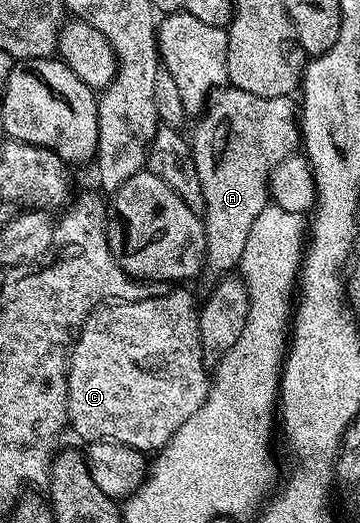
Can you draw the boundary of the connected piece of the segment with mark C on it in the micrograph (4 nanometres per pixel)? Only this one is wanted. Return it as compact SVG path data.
M173 287L170 289L173 289L170 293L168 290L162 292L159 297L144 297L141 301L119 301L102 304L94 309L90 313L89 318L86 319L85 325L82 327L76 341L74 341L71 350L73 366L68 366L67 369L69 375L68 424L71 426L71 429L74 429L82 437L82 442L114 441L120 445L129 445L132 449L156 451L168 443L171 435L175 435L175 431L179 431L179 427L183 427L183 423L187 423L187 419L191 419L191 415L195 415L195 411L199 411L199 407L203 407L203 403L209 394L211 373L206 366L203 359L203 351L201 350L201 336L199 335L199 323L197 322L199 301L196 301L185 290L185 287Z

